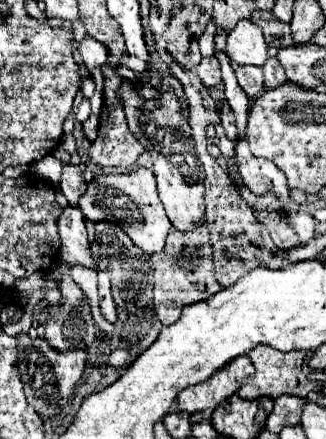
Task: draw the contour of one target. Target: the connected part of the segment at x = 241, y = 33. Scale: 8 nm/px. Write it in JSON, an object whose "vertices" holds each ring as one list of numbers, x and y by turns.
{"vertices":[[239,21,227,35,227,55,239,65,263,65,267,61,267,43,253,21]]}

